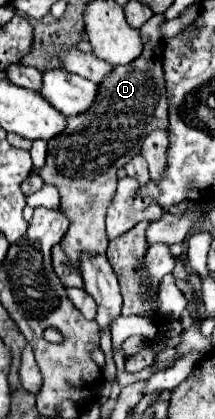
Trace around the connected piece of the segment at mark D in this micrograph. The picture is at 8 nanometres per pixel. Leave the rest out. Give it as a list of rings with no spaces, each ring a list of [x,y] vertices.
[[[163,16],[149,18],[141,28],[143,52],[127,66],[113,66],[113,70],[99,82],[99,92],[93,106],[77,116],[67,116],[63,132],[47,142],[47,158],[43,168],[33,172],[43,178],[47,186],[55,186],[61,196],[61,210],[71,220],[67,234],[61,240],[61,250],[77,272],[85,254],[105,254],[105,212],[117,190],[117,170],[127,160],[139,154],[141,140],[153,128],[167,126],[167,96],[161,66],[163,40],[159,38],[159,24]]]

